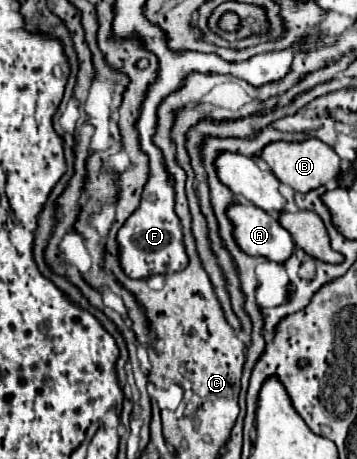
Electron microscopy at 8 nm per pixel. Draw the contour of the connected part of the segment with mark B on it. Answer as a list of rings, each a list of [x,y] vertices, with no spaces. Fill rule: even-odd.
[[[308,138],[302,142],[284,142],[284,140],[270,142],[260,150],[258,156],[270,166],[270,170],[274,172],[274,176],[280,182],[292,186],[296,192],[308,192],[330,180],[336,180],[336,176],[340,172],[338,154],[318,138]]]

